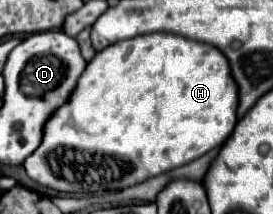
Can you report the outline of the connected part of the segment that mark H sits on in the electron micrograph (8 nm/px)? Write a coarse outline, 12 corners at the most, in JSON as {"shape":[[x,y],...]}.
{"shape":[[118,41],[24,159],[60,193],[124,189],[220,147],[214,45]]}

